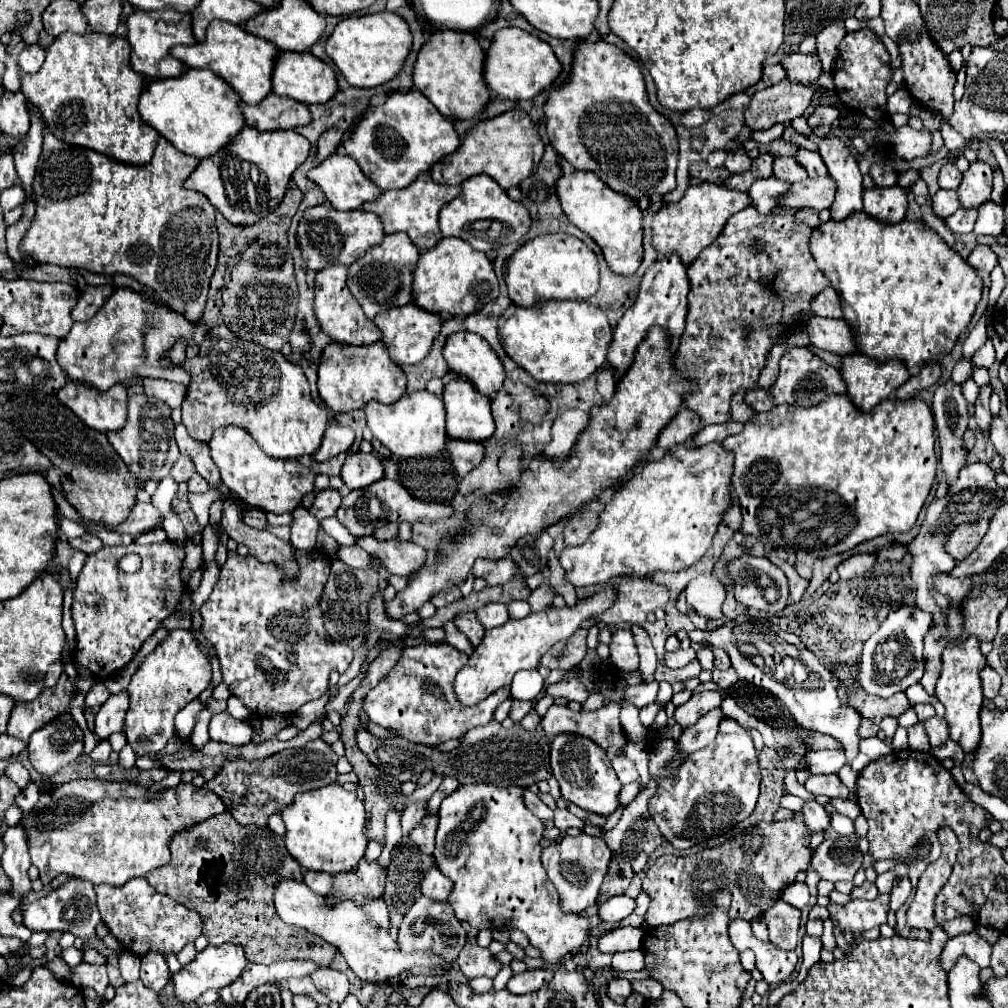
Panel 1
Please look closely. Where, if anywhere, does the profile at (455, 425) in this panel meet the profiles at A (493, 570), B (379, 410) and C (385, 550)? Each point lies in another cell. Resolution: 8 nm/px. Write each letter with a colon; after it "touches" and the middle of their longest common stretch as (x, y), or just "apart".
A: apart
B: touches (445, 417)
C: apart

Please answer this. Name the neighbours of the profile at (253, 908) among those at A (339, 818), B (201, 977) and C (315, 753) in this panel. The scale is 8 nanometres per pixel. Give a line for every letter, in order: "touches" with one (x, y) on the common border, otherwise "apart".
A: touches (291, 854)
B: touches (233, 944)
C: touches (240, 822)

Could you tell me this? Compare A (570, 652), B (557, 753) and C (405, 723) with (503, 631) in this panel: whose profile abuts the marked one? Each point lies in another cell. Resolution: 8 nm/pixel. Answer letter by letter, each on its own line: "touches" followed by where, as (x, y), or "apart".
A: touches (558, 642)
B: apart
C: touches (480, 700)

